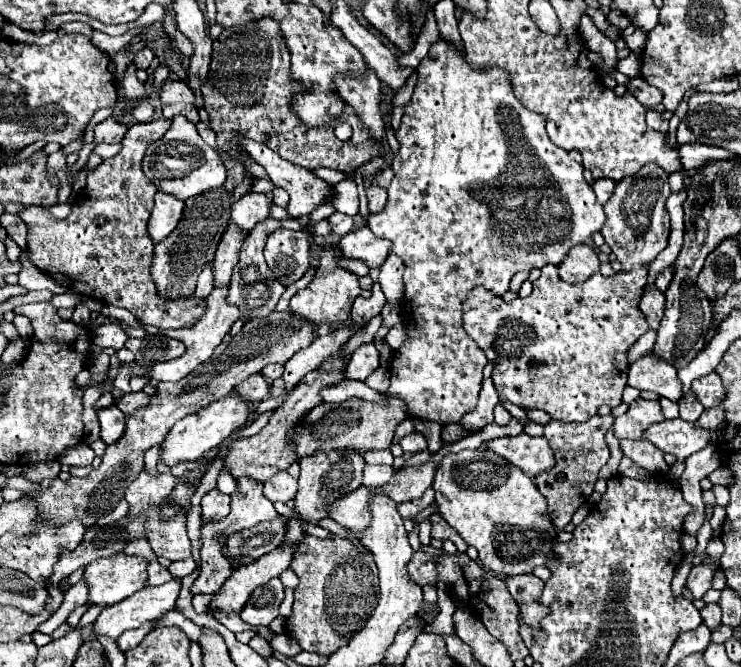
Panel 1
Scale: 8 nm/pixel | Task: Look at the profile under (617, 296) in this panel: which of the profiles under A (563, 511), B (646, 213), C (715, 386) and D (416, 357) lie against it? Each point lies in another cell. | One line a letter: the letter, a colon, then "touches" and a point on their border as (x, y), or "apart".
A: touches (574, 421)
B: touches (633, 267)
C: apart
D: touches (467, 333)

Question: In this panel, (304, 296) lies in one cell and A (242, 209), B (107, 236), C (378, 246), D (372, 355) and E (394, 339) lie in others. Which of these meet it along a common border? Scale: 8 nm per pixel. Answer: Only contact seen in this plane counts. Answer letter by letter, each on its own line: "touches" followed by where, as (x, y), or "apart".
A: apart
B: apart
C: touches (339, 249)
D: apart
E: apart

